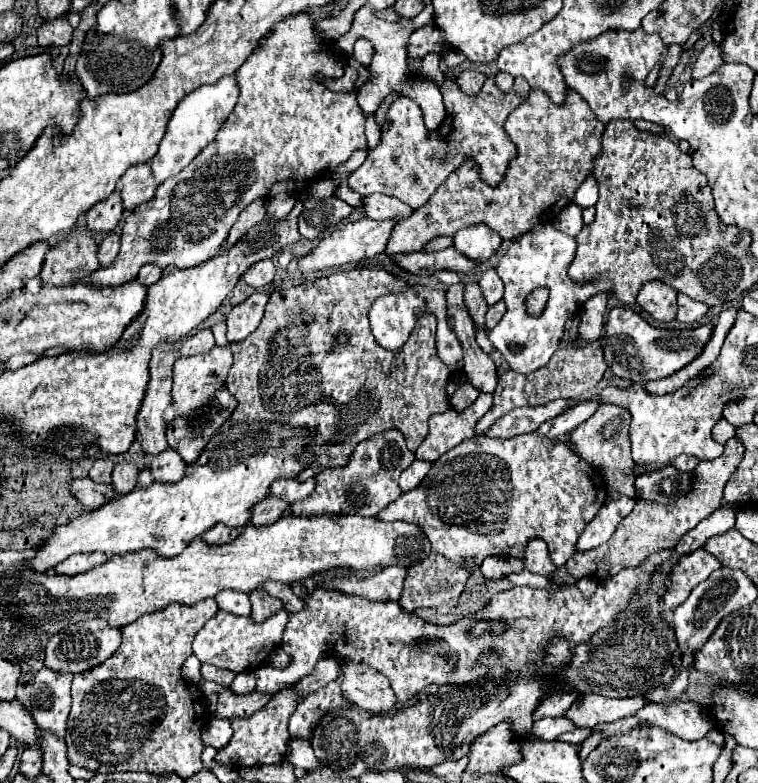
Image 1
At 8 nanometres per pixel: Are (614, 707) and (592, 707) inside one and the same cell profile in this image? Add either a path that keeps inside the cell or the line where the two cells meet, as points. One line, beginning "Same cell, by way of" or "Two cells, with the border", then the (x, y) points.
Same cell, by way of (603, 712)

